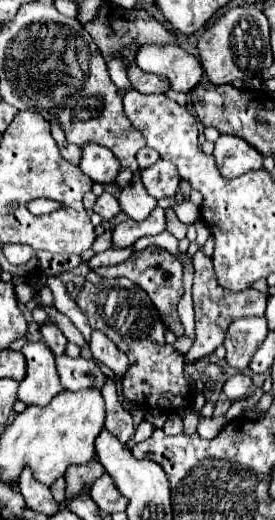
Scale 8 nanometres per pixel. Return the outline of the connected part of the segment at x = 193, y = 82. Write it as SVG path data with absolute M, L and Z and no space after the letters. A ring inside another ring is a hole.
M143 44L137 52L137 66L143 72L169 78L177 92L191 92L203 76L199 60L175 44Z

